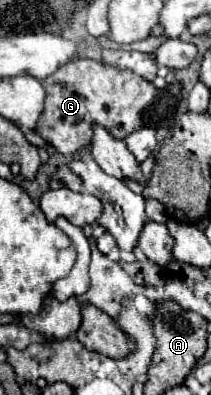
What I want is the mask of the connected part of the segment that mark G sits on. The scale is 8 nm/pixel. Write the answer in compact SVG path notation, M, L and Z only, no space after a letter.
M76 59L62 65L42 85L46 89L46 107L38 119L36 133L64 155L72 155L90 143L94 123L104 125L116 139L126 139L142 127L142 113L158 93L152 83L136 73L118 71L92 59Z

